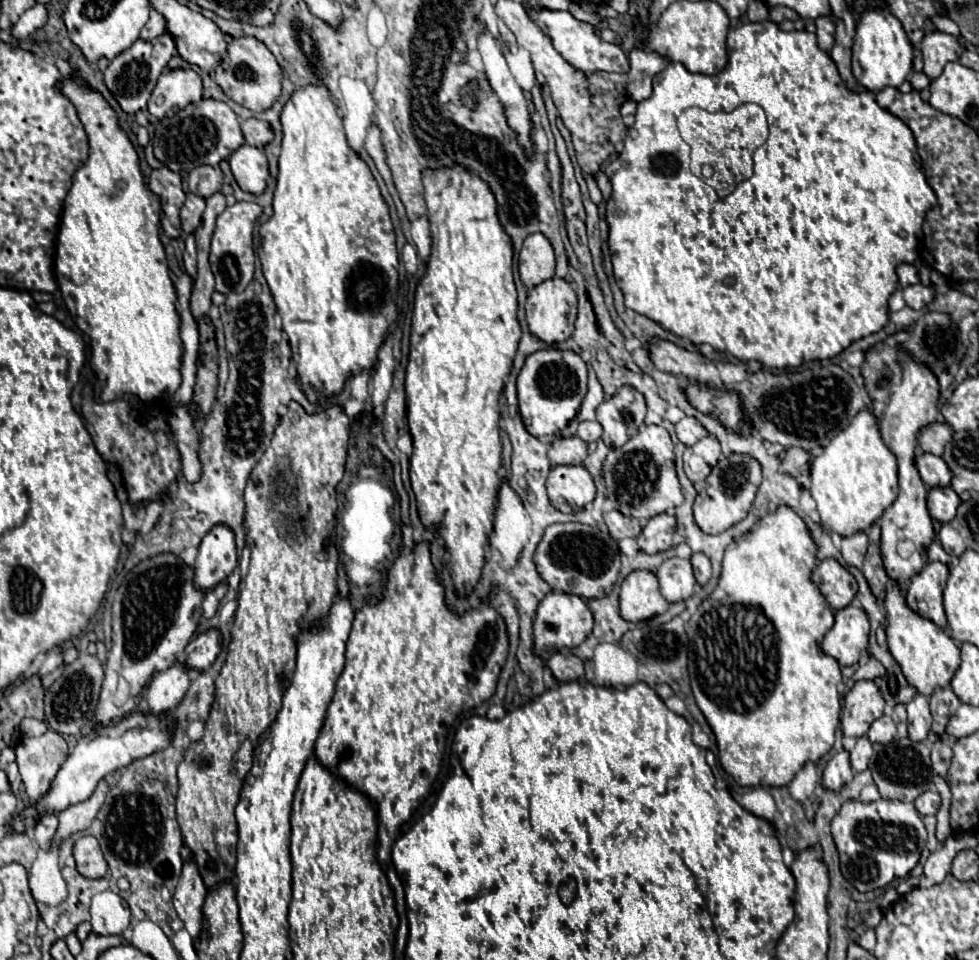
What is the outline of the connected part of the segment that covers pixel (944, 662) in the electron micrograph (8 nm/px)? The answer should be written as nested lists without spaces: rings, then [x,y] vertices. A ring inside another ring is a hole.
[[[892,584],[892,588],[888,588],[884,608],[886,608],[886,622],[888,622],[886,624],[888,648],[894,660],[898,662],[898,666],[902,668],[908,684],[926,698],[934,690],[950,686],[950,680],[960,666],[960,650],[954,644],[954,640],[942,628],[938,628],[930,620],[924,620],[920,614],[912,612],[906,606],[906,600],[898,584]]]

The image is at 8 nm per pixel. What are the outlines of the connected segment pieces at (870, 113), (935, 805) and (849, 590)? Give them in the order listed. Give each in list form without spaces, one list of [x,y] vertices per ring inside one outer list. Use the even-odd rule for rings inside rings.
[[[766,20],[766,22],[758,22],[758,24],[752,24],[752,22],[746,22],[746,24],[742,24],[742,26],[740,26],[740,28],[730,28],[730,32],[728,32],[728,40],[726,40],[726,42],[728,42],[728,64],[726,64],[726,68],[724,68],[724,70],[722,70],[722,72],[718,72],[718,74],[714,74],[714,76],[706,76],[706,74],[694,74],[694,72],[688,72],[688,70],[686,70],[686,66],[684,66],[684,64],[680,64],[680,62],[670,62],[670,64],[668,64],[668,66],[666,66],[666,68],[664,68],[664,70],[662,70],[662,72],[658,72],[658,74],[656,74],[656,76],[654,76],[654,82],[652,82],[652,84],[654,84],[654,90],[652,90],[652,96],[650,96],[650,98],[646,98],[646,100],[642,100],[642,102],[640,102],[640,104],[638,104],[638,110],[636,110],[636,122],[634,122],[634,126],[632,126],[632,128],[630,128],[630,130],[628,130],[628,136],[626,136],[626,140],[624,140],[624,152],[622,152],[622,154],[620,154],[620,156],[618,156],[618,158],[616,158],[616,160],[614,160],[614,162],[612,162],[612,164],[610,164],[610,166],[608,166],[608,168],[606,168],[606,176],[608,176],[608,178],[610,178],[610,182],[612,182],[612,198],[610,198],[610,200],[608,200],[608,208],[606,208],[606,220],[608,220],[608,226],[610,226],[610,238],[608,238],[608,246],[610,246],[610,252],[612,252],[612,264],[614,264],[614,276],[616,276],[616,284],[618,284],[618,286],[620,286],[620,290],[622,290],[622,294],[624,294],[624,298],[626,298],[626,308],[630,308],[630,310],[634,310],[634,312],[638,312],[638,314],[644,314],[644,316],[648,316],[648,318],[652,318],[652,320],[654,320],[654,322],[658,322],[658,324],[660,324],[660,326],[664,326],[664,328],[666,328],[666,330],[670,330],[670,332],[674,332],[674,334],[678,334],[678,336],[682,336],[682,338],[688,338],[688,340],[692,340],[692,342],[694,342],[694,344],[696,344],[696,346],[698,346],[698,344],[710,344],[710,346],[712,346],[712,348],[714,348],[714,350],[718,350],[718,352],[728,352],[728,354],[732,354],[732,356],[734,356],[734,358],[738,358],[738,360],[742,360],[742,362],[748,362],[748,360],[758,360],[758,362],[760,362],[760,364],[764,364],[764,366],[768,366],[768,368],[778,368],[778,370],[788,370],[788,368],[798,368],[798,366],[800,366],[800,364],[802,364],[802,362],[810,362],[810,360],[824,360],[824,358],[834,358],[834,356],[838,356],[838,354],[840,354],[840,352],[842,352],[842,350],[846,350],[846,348],[848,348],[848,346],[850,346],[850,344],[852,344],[852,342],[854,342],[854,340],[860,340],[860,338],[864,338],[864,336],[868,336],[868,334],[874,334],[874,332],[878,332],[878,330],[880,330],[880,328],[882,328],[882,326],[886,326],[886,324],[888,324],[888,320],[890,320],[890,316],[888,316],[888,298],[890,298],[890,294],[892,294],[892,292],[894,292],[894,290],[896,290],[896,286],[898,286],[898,276],[896,276],[896,266],[898,266],[898,264],[902,264],[902,262],[914,262],[914,260],[916,260],[916,258],[918,258],[918,242],[920,242],[920,238],[922,238],[922,222],[924,222],[924,216],[926,216],[926,212],[928,212],[928,210],[930,210],[930,208],[932,208],[932,206],[936,206],[936,194],[934,194],[934,190],[932,190],[932,188],[930,188],[930,186],[928,186],[928,182],[926,182],[926,176],[924,176],[924,172],[922,172],[922,168],[918,168],[918,162],[920,162],[920,158],[918,158],[918,152],[916,152],[916,142],[914,142],[914,136],[912,136],[912,132],[910,132],[910,128],[908,128],[908,126],[906,126],[906,124],[904,124],[904,122],[902,122],[902,120],[896,120],[896,116],[892,116],[892,114],[890,114],[890,112],[888,112],[888,110],[884,110],[884,108],[880,108],[880,106],[878,106],[878,104],[876,104],[876,100],[874,100],[874,94],[872,94],[872,92],[868,92],[868,90],[864,90],[864,92],[860,92],[860,94],[856,94],[856,92],[852,92],[852,90],[848,90],[848,88],[846,88],[846,84],[844,84],[844,82],[842,82],[842,78],[840,78],[840,74],[838,74],[838,70],[836,70],[836,64],[834,64],[834,62],[832,62],[832,58],[830,58],[830,56],[828,56],[828,54],[826,54],[826,52],[824,52],[824,50],[820,50],[820,48],[818,48],[818,44],[816,44],[816,34],[810,34],[810,32],[806,32],[806,30],[792,30],[792,32],[784,32],[784,30],[780,30],[780,28],[778,28],[778,26],[776,26],[776,24],[774,24],[774,22],[770,22],[770,20]],[[704,164],[710,164],[710,166],[712,166],[712,168],[714,168],[714,176],[712,176],[712,178],[710,178],[710,180],[712,180],[712,182],[710,182],[710,186],[712,186],[712,188],[714,188],[714,190],[716,190],[716,194],[718,194],[718,196],[720,196],[720,198],[716,198],[716,200],[712,200],[712,198],[714,198],[714,194],[712,194],[712,188],[708,188],[708,184],[706,184],[706,182],[704,182],[704,180],[702,180],[702,178],[696,178],[696,176],[700,176],[700,168],[702,168],[702,166],[704,166]]]
[[[928,790],[916,798],[916,810],[924,816],[934,816],[940,808],[940,794],[936,790]]]
[[[834,558],[818,562],[818,566],[812,570],[812,582],[818,586],[832,610],[848,606],[858,590],[856,580]]]

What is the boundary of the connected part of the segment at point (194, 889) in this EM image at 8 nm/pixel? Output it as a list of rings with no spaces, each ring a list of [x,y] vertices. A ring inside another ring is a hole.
[[[188,856],[186,864],[182,868],[180,884],[174,892],[172,904],[174,904],[174,910],[178,912],[180,920],[184,922],[184,928],[192,936],[194,944],[198,942],[198,936],[202,932],[202,904],[204,904],[206,894],[208,894],[208,890],[198,874],[198,868],[196,868],[192,856]]]

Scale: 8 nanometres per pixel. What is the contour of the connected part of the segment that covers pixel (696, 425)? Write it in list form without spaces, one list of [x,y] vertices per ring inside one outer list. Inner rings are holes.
[[[684,416],[684,418],[676,424],[676,434],[678,434],[678,440],[680,440],[684,446],[692,446],[692,444],[696,444],[700,438],[704,438],[708,432],[702,428],[702,424],[700,424],[696,418]]]

